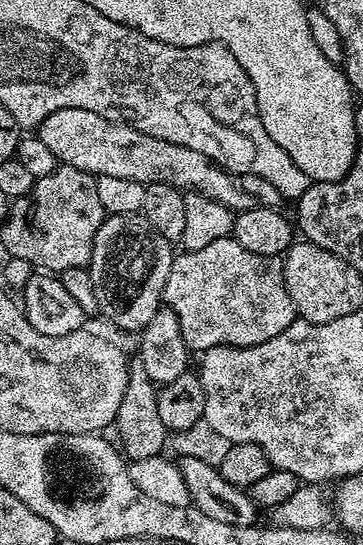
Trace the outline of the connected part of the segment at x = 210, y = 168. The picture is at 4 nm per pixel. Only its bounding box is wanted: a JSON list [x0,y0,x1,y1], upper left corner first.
[36,107,282,214]

